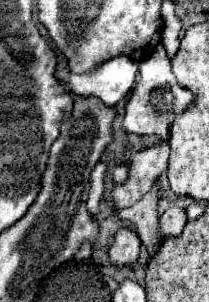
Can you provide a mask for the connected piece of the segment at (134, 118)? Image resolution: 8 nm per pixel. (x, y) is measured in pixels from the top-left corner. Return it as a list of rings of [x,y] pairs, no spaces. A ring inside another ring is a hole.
[[[161,43],[155,47],[155,51],[149,57],[145,57],[139,63],[139,71],[143,75],[143,85],[135,85],[135,89],[131,91],[131,97],[125,105],[125,113],[121,119],[123,129],[128,133],[155,135],[155,137],[167,139],[169,127],[171,127],[175,115],[181,113],[193,101],[193,95],[187,89],[179,87],[179,83],[171,71],[171,63],[165,53],[165,47]]]

